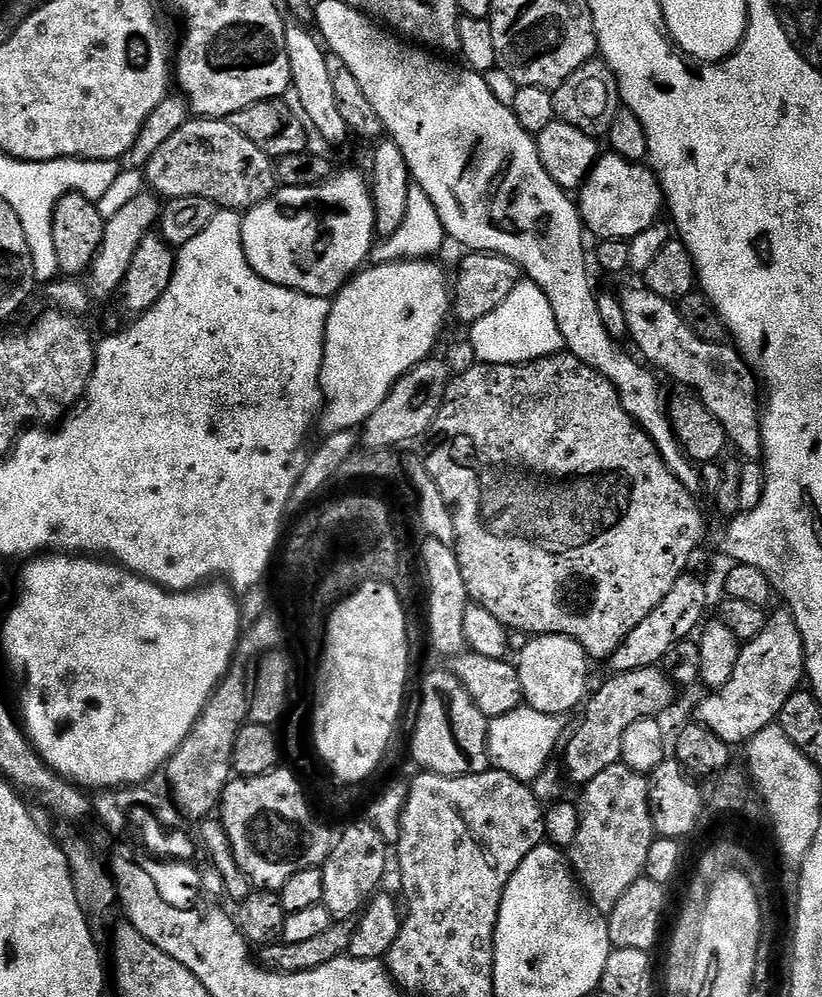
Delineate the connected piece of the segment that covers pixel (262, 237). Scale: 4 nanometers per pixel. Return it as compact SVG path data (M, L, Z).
M352 168L337 171L325 184L313 188L281 187L269 200L247 209L242 216L242 246L255 272L272 284L311 296L335 297L365 267L377 236L372 189L365 173L363 176Z

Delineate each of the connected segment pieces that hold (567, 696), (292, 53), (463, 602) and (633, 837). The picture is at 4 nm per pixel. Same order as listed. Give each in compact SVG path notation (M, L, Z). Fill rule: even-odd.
M538 636L529 639L527 646L518 654L523 703L542 714L575 713L585 703L590 692L588 664L590 657L584 647L569 636Z
M287 21L284 27L286 48L290 59L291 76L293 78L293 93L298 96L297 105L303 112L307 123L313 131L330 144L342 144L350 138L342 112L338 109L337 94L330 70L328 70L327 53L321 41L298 22Z
M425 539L423 543L420 560L424 563L424 580L428 583L428 640L438 655L451 658L468 648L464 631L470 597L453 545L429 539Z
M621 762L610 766L606 770L602 770L602 774L598 774L598 778L594 778L590 783L583 785L582 792L584 792L584 804L582 803L578 834L570 847L570 863L573 873L578 877L578 883L584 895L588 897L589 902L595 906L600 913L607 914L614 910L614 906L618 906L618 900L622 898L622 894L626 894L626 890L630 890L630 886L634 886L634 882L644 876L646 854L650 854L652 841L657 839L658 836L656 825L652 823L652 790L650 787L650 780L645 773L630 770Z

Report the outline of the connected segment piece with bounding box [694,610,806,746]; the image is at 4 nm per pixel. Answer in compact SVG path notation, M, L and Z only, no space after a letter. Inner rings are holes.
M781 610L773 616L771 613L764 621L762 634L741 647L730 682L708 694L697 706L695 723L710 729L726 744L747 745L763 728L777 723L786 698L793 696L805 680L804 643L791 612Z

